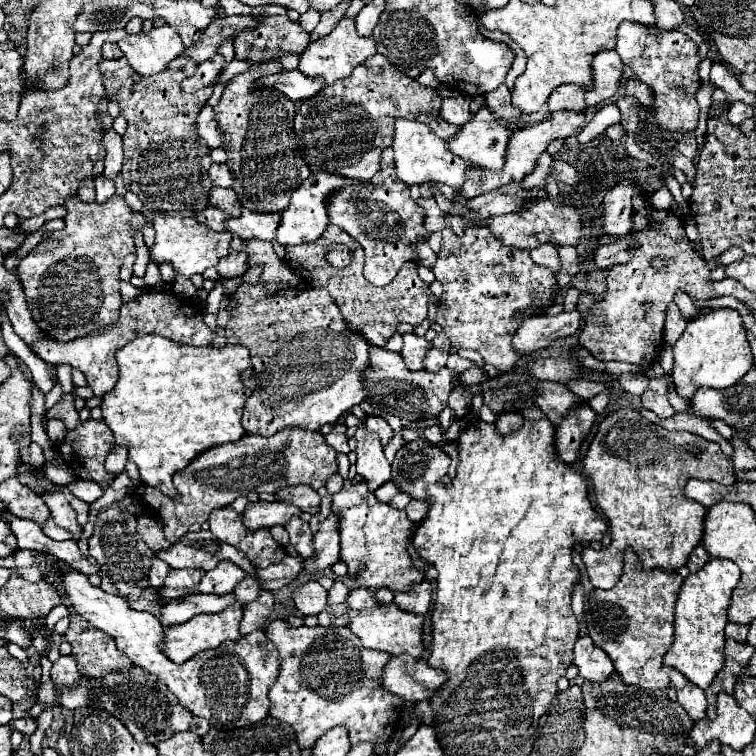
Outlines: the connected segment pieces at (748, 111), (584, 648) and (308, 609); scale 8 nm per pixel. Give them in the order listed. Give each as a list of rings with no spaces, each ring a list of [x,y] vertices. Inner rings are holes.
[[[736,102],[734,106],[732,106],[732,110],[728,110],[726,116],[728,116],[728,122],[730,122],[730,124],[740,126],[744,120],[752,118],[754,112],[751,106],[746,106],[743,102]]]
[[[580,636],[574,644],[574,664],[580,668],[580,676],[590,682],[606,682],[614,674],[610,656],[600,650],[590,636]]]
[[[308,582],[292,594],[292,602],[304,616],[320,614],[326,608],[326,594],[328,592],[318,582]]]

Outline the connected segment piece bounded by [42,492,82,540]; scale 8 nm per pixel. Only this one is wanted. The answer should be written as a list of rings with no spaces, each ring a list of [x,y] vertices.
[[[46,492],[42,498],[44,498],[46,506],[52,510],[54,522],[56,522],[60,528],[70,530],[70,532],[74,534],[74,538],[78,540],[78,538],[82,536],[82,528],[78,526],[78,522],[76,522],[76,512],[72,510],[72,506],[70,506],[68,500],[64,498],[64,494],[62,494],[62,492],[54,492],[54,494]]]

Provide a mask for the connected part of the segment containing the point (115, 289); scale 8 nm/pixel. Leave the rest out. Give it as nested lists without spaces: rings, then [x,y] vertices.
[[[74,196],[64,206],[68,210],[64,216],[66,228],[52,232],[48,240],[40,242],[16,266],[34,322],[44,334],[58,342],[88,336],[90,332],[116,322],[122,306],[120,266],[128,254],[136,252],[132,232],[142,230],[146,222],[144,214],[136,214],[136,222],[132,222],[132,218],[120,222],[120,226],[108,222],[108,218],[104,218],[104,222],[88,218],[88,214],[134,214],[120,196],[112,196],[104,204],[84,204]]]

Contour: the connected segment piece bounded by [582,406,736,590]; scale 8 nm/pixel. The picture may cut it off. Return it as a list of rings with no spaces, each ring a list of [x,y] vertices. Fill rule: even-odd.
[[[632,406],[622,408],[618,412],[608,414],[598,430],[596,436],[588,448],[588,454],[582,460],[586,476],[590,476],[594,494],[598,500],[600,510],[604,516],[608,516],[610,528],[612,528],[612,544],[602,550],[586,548],[582,552],[582,560],[588,568],[588,578],[594,584],[594,588],[610,590],[622,574],[622,562],[624,562],[624,550],[632,546],[642,564],[646,568],[662,568],[662,570],[676,570],[684,566],[692,554],[692,550],[702,542],[704,536],[704,518],[706,508],[696,504],[694,500],[688,500],[684,494],[684,486],[690,478],[698,480],[716,480],[724,486],[732,486],[736,482],[732,460],[726,458],[716,442],[708,442],[700,436],[694,436],[690,432],[668,432],[664,428],[654,428],[652,422],[648,422],[640,412]]]

